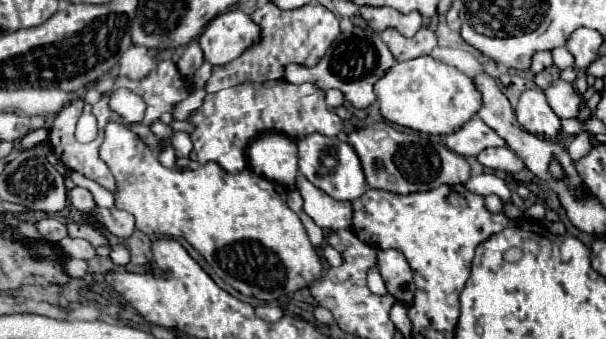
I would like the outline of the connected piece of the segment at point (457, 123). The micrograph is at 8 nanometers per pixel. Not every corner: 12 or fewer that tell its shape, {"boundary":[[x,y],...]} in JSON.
{"boundary":[[433,57],[375,83],[381,115],[449,135],[481,109],[463,71]]}

